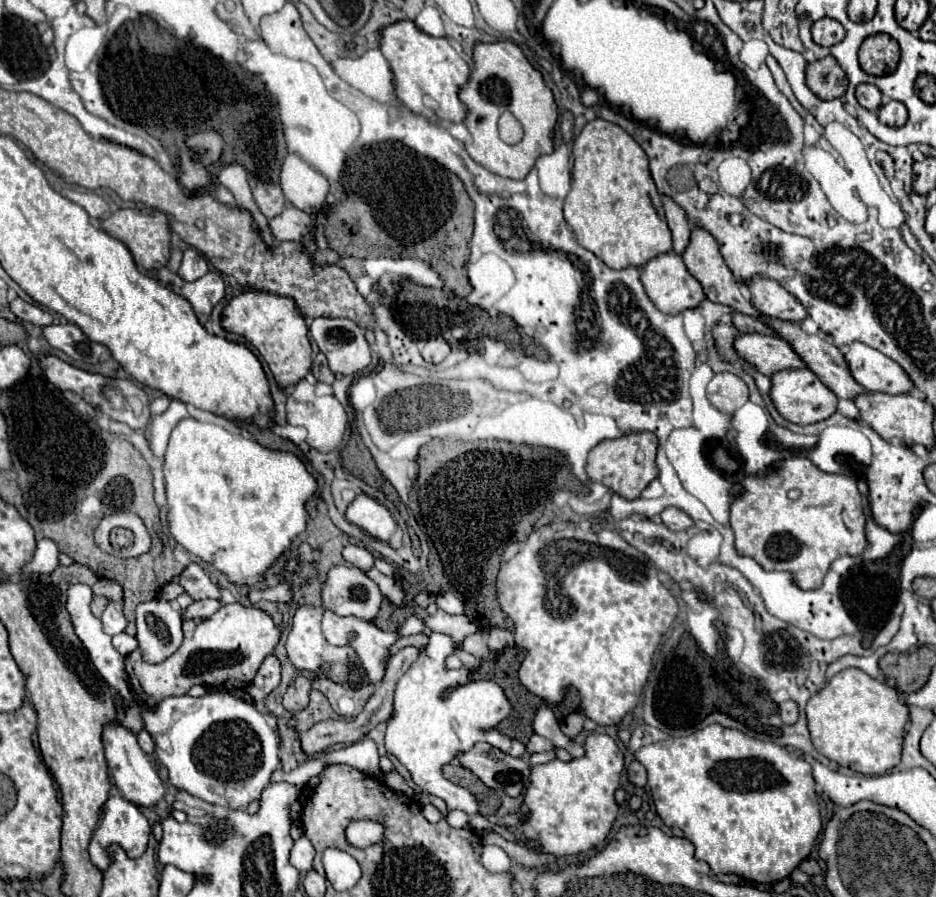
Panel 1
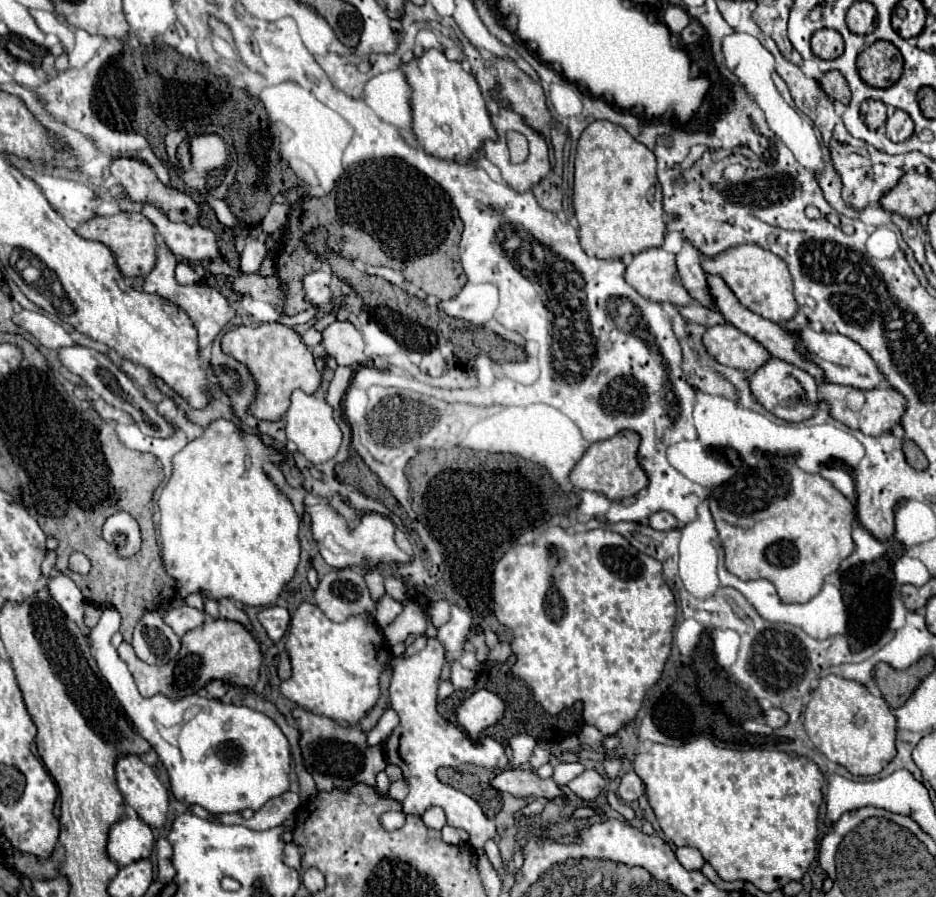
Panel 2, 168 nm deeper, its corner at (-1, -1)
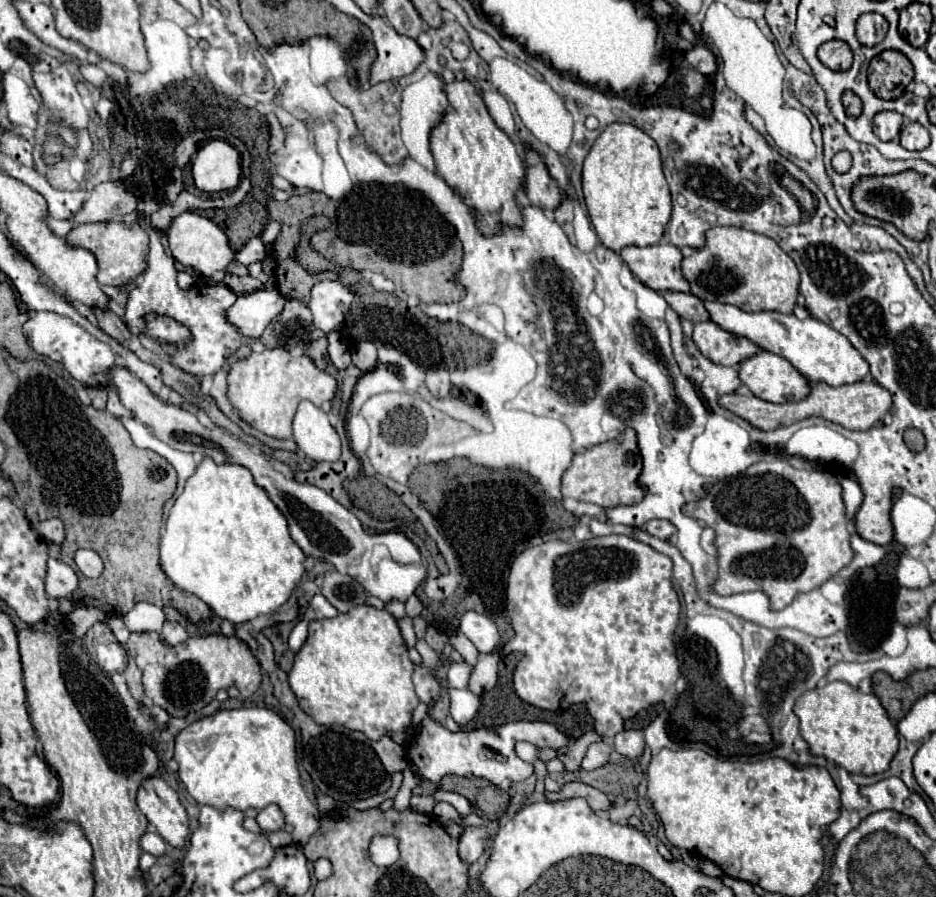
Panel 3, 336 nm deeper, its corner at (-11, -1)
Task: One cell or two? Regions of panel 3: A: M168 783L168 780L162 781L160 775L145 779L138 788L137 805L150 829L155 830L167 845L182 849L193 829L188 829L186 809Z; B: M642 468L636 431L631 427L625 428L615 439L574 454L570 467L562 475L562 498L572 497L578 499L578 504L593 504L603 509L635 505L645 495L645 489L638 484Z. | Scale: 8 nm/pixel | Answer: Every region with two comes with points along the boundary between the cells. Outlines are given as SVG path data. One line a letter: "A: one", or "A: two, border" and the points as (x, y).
A: one
B: one

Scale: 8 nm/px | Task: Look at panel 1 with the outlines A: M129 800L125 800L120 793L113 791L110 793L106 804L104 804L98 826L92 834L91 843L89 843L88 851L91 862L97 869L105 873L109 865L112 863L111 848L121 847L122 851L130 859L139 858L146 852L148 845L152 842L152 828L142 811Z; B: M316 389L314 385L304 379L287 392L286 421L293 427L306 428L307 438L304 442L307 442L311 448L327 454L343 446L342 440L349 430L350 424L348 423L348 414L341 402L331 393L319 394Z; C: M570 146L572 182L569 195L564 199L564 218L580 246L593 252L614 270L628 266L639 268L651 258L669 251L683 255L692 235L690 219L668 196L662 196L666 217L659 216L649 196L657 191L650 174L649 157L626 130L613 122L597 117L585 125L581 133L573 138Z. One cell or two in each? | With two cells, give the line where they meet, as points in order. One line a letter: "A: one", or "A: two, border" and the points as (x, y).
A: one
B: one
C: two, border (666, 217), (665, 220), (671, 234), (672, 250)

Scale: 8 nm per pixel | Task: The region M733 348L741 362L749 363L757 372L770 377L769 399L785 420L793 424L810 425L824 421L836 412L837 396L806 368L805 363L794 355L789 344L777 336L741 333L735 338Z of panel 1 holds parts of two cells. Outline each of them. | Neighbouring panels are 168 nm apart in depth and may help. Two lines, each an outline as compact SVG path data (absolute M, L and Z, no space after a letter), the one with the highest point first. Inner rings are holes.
M741 333L735 338L733 348L741 362L749 363L765 376L771 377L787 368L806 368L789 344L774 335Z
M787 368L770 377L769 399L777 412L793 424L810 425L830 418L836 412L838 398L807 368Z

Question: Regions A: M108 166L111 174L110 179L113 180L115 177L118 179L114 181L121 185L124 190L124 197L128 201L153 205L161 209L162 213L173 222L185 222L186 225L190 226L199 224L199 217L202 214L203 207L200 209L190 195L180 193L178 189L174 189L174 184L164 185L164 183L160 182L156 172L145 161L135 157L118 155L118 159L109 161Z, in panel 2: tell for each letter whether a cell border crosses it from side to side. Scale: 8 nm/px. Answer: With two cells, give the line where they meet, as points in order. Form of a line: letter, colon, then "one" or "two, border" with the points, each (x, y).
A: one

